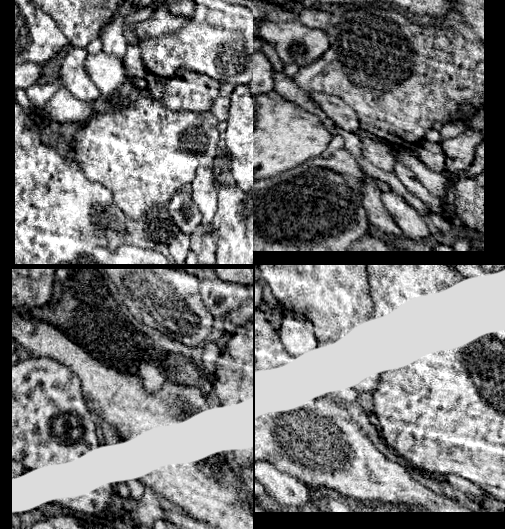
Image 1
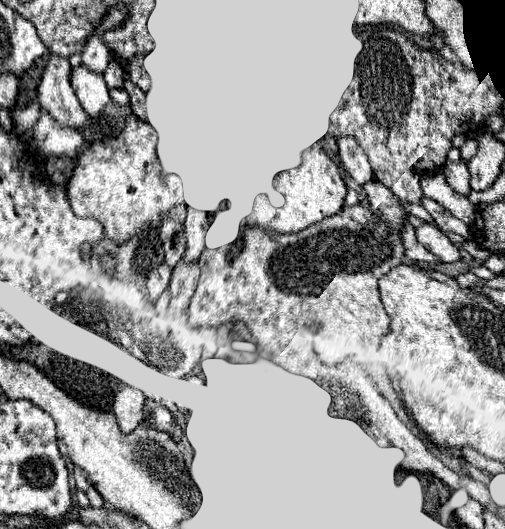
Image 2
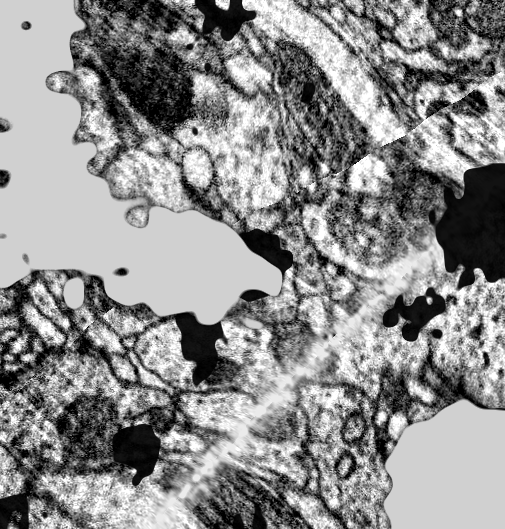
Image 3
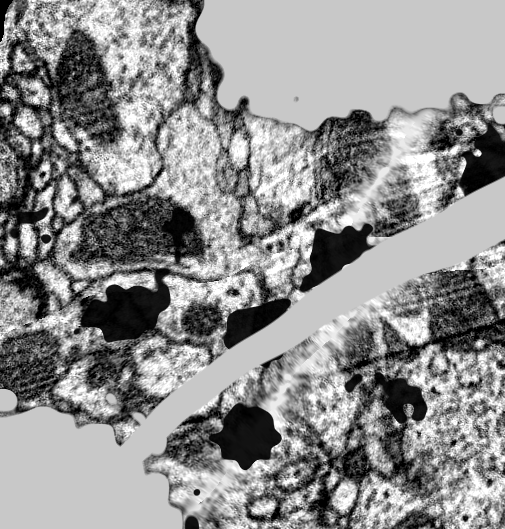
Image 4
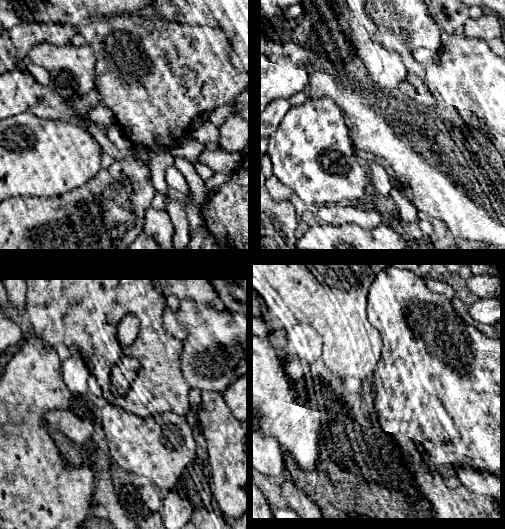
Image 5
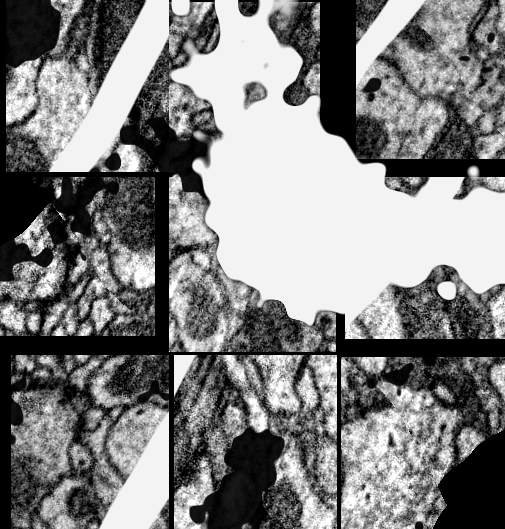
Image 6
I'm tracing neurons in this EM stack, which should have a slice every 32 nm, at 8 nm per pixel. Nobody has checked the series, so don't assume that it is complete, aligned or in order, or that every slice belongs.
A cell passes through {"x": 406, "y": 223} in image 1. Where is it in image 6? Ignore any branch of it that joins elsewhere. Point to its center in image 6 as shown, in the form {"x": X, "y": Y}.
{"x": 101, "y": 313}

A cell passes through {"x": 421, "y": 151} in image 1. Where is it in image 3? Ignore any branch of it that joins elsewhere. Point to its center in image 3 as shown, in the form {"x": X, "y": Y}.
{"x": 16, "y": 346}

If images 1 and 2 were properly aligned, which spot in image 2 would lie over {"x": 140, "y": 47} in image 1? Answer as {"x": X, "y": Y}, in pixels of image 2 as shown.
{"x": 121, "y": 59}

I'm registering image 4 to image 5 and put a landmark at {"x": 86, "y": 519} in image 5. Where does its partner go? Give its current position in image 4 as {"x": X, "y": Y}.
{"x": 404, "y": 361}

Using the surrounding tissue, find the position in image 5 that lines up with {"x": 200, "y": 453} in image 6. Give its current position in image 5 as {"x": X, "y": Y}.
{"x": 311, "y": 457}

